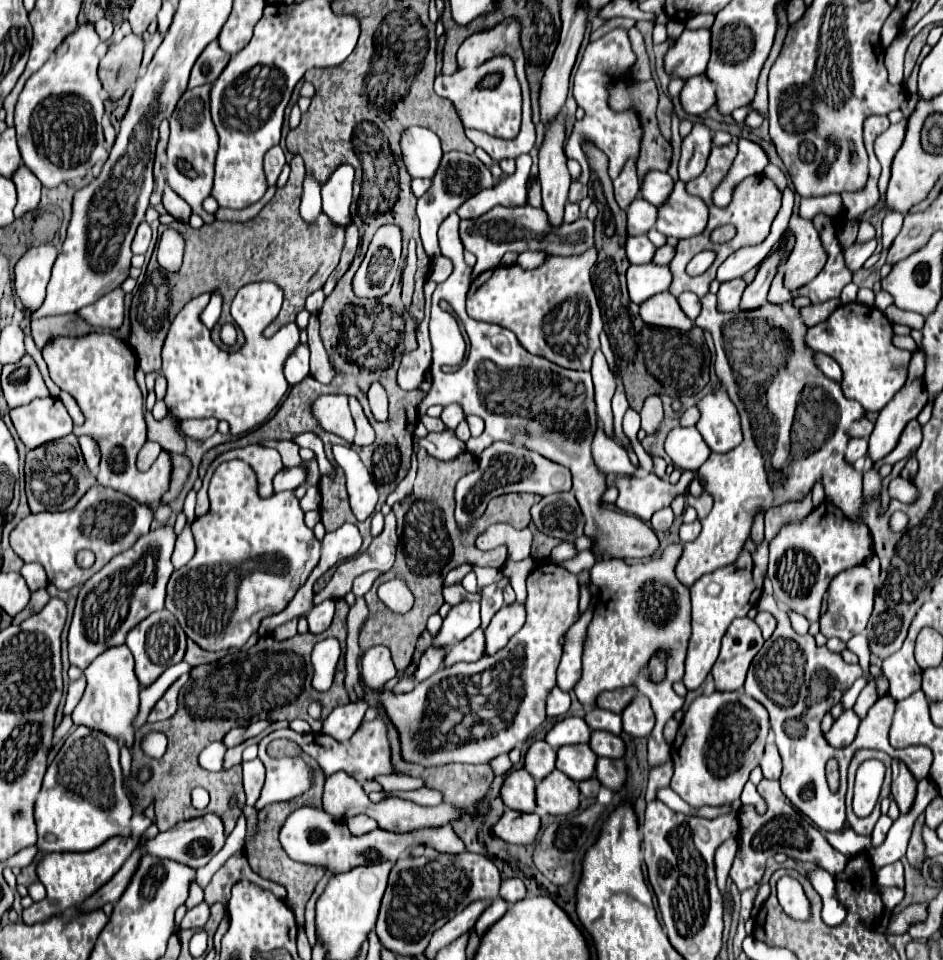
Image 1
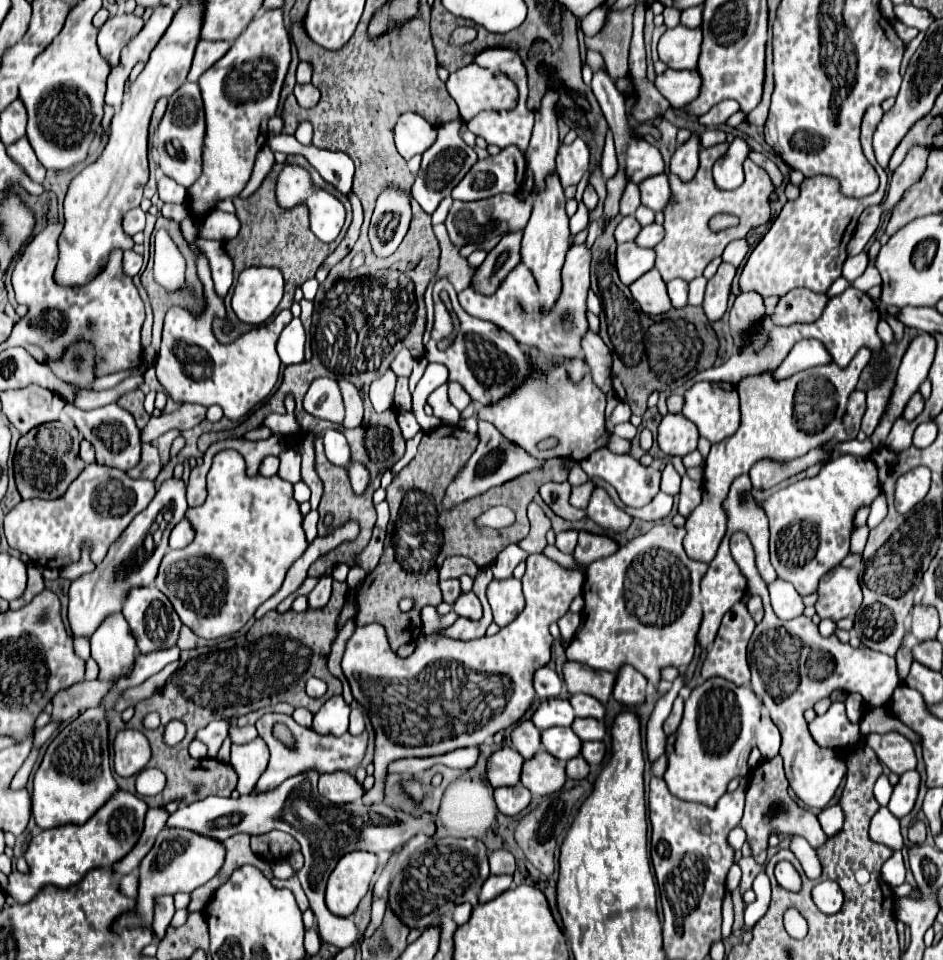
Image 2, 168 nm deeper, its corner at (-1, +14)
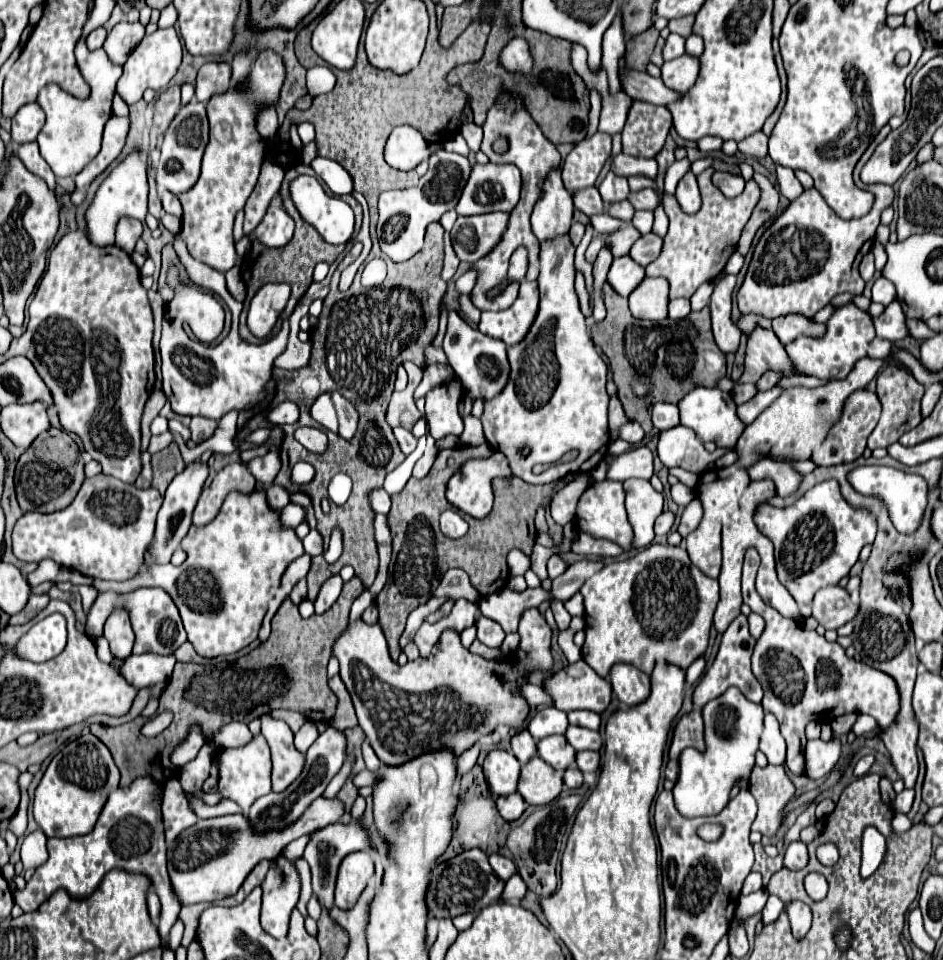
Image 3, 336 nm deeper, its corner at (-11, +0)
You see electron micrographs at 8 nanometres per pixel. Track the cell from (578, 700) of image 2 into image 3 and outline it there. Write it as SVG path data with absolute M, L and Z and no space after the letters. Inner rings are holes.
M569 711L567 719L571 725L579 725L579 727L587 727L587 729L599 729L601 725L601 717L593 711Z

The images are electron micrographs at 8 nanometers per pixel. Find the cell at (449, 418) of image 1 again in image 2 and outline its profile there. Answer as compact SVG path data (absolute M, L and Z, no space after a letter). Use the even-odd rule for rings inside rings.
M439 387L435 389L427 403L433 407L433 415L439 417L441 421L445 421L447 425L457 425L459 423L459 411L455 409L455 405L449 401L449 393L447 387Z

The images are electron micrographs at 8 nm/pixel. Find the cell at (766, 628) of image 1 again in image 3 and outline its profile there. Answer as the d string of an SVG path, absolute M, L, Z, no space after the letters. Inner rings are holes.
M751 613L751 615L747 617L747 623L749 623L749 633L751 633L751 637L753 637L753 639L759 639L759 635L761 635L761 631L763 631L763 617Z

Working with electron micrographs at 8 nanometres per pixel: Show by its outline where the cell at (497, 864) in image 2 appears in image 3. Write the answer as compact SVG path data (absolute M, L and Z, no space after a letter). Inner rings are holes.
M491 853L491 855L489 855L489 865L493 867L493 871L495 871L503 881L507 881L507 879L515 873L515 863L513 863L511 859L499 855L499 853Z

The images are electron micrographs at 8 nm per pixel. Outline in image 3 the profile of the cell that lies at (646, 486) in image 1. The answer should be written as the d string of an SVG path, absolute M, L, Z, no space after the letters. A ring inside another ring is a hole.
M627 479L623 482L625 507L633 527L631 549L643 549L653 541L653 523L663 511L663 495L657 493L645 479Z

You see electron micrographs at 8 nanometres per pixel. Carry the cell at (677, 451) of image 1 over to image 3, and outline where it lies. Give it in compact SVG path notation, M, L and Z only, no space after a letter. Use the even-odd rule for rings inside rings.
M683 425L661 431L657 443L657 455L665 467L681 467L697 475L703 473L711 461L716 461L730 450L717 448L713 453L707 453L697 435Z

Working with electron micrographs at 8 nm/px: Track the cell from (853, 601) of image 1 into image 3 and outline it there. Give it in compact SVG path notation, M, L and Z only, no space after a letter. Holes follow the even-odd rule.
M839 585L819 589L813 597L811 607L813 607L813 617L825 629L839 629L859 611L859 605L855 605L849 593Z

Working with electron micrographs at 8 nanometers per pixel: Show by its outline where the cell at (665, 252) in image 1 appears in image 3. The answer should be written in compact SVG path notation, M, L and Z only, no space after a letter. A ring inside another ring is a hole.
M647 233L647 235L641 235L631 251L629 251L629 257L635 259L635 263L639 263L641 267L645 267L647 263L651 263L655 259L655 255L659 253L659 247L663 245L663 239L657 237L655 233Z

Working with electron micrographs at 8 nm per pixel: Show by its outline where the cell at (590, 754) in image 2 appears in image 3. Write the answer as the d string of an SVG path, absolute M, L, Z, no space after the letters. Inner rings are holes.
M577 751L575 761L577 761L577 767L583 773L589 773L589 771L593 773L599 767L599 753L595 753L595 751Z

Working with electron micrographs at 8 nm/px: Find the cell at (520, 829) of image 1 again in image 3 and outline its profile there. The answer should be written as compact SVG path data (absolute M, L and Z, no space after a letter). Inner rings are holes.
M511 793L511 795L495 797L495 807L505 821L515 821L521 817L527 805L523 803L523 797L519 793Z

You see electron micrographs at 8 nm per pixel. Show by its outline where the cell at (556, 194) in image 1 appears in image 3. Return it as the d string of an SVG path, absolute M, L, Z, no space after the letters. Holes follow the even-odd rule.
M551 239L551 243L541 245L541 273L539 273L539 291L541 303L529 333L515 345L507 347L507 359L511 365L511 373L507 385L499 395L485 401L485 409L481 415L485 439L493 451L501 451L515 477L521 477L527 483L549 483L551 479L533 475L533 465L551 465L557 463L567 451L579 449L579 457L569 463L569 471L555 473L555 481L567 473L587 473L597 467L597 463L605 457L609 445L609 427L607 427L607 405L609 395L605 391L607 383L607 363L603 361L601 351L593 345L591 335L585 325L585 317L579 309L577 293L575 293L575 267L573 267L575 247L569 239ZM527 443L531 447L531 455L527 459L515 459L515 447Z

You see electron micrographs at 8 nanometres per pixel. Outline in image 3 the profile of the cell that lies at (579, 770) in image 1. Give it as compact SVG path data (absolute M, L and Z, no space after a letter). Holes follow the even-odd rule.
M549 735L537 741L537 755L557 771L565 771L565 767L575 763L575 749L563 735Z

